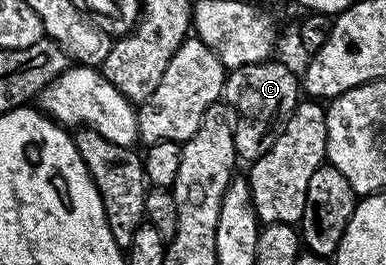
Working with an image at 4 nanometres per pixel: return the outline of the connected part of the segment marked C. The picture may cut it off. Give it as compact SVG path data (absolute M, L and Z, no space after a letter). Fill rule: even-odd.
M273 62L234 67L226 74L223 99L237 114L233 140L238 160L252 161L263 157L263 153L267 153L267 149L275 145L279 133L283 133L287 121L295 113L302 98L303 87L299 82L298 72L296 75L287 64Z

